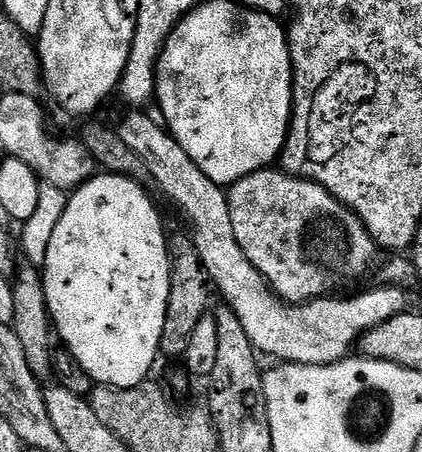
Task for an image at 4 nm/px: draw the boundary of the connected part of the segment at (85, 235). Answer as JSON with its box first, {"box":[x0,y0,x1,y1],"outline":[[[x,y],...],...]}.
{"box":[42,174,172,388],"outline":[[[96,174],[87,180],[79,188],[69,195],[68,205],[62,214],[62,219],[54,230],[54,238],[50,238],[50,246],[46,250],[46,262],[42,265],[44,278],[44,289],[46,290],[46,302],[48,303],[48,314],[52,317],[54,332],[62,339],[63,347],[81,364],[89,378],[100,386],[110,388],[133,388],[145,383],[156,364],[156,356],[161,355],[160,339],[162,330],[166,326],[166,312],[170,302],[172,290],[172,254],[170,251],[170,240],[164,237],[164,220],[156,209],[154,201],[148,197],[148,192],[143,188],[139,179],[130,176],[113,176],[111,174]]]}

